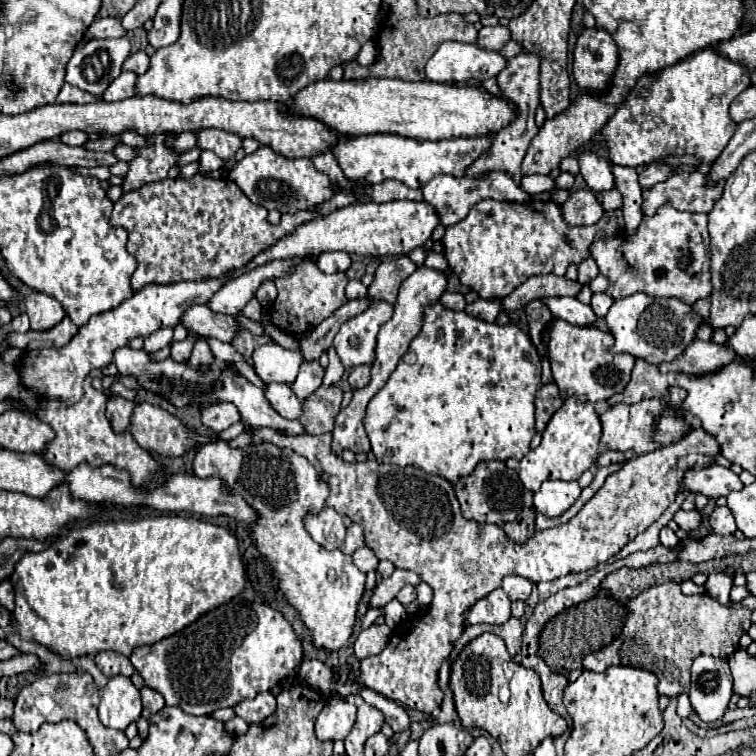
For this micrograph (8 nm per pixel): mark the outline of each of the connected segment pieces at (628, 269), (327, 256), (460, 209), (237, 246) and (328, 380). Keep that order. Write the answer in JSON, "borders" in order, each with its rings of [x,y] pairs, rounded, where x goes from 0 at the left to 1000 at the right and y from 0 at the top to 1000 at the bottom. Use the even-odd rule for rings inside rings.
{"borders":[[[[877,270],[864,286],[851,286],[845,302],[837,310],[811,312],[806,317],[790,317],[779,325],[782,341],[792,352],[792,362],[806,370],[803,389],[808,394],[827,394],[840,386],[853,386],[858,392],[898,394],[906,402],[919,402],[925,394],[938,394],[940,389],[940,333],[935,310],[935,283],[914,283],[893,278],[888,270]]],[[[430,333],[419,341],[419,352],[430,360],[430,362],[440,362],[440,360],[459,360],[464,352],[464,341],[459,333]]],[[[639,228],[636,233],[612,233],[612,235],[602,235],[594,230],[575,233],[567,243],[560,246],[560,259],[562,259],[562,267],[567,267],[575,275],[581,294],[589,302],[607,296],[620,283],[623,272],[634,265],[652,262],[652,265],[673,265],[673,267],[697,267],[702,262],[697,254],[684,249],[681,241],[665,228],[644,228],[644,230]]],[[[258,230],[250,238],[216,238],[163,257],[152,267],[147,296],[163,299],[171,310],[168,333],[184,347],[173,365],[173,378],[176,384],[187,384],[194,376],[229,376],[239,370],[292,365],[327,349],[337,336],[366,320],[372,312],[385,310],[396,296],[470,267],[475,267],[470,259],[446,254],[440,265],[425,270],[419,280],[403,278],[388,286],[377,283],[372,286],[369,299],[361,299],[353,294],[353,278],[335,270],[308,238],[284,238],[279,233]]],[[[438,458],[433,466],[435,466],[435,484],[433,484],[427,508],[430,508],[430,511],[438,511],[438,508],[443,508],[443,505],[451,503],[456,487],[454,487],[454,481],[451,481],[451,476],[448,476],[448,471],[446,471],[446,466],[443,466],[440,458]]]]}

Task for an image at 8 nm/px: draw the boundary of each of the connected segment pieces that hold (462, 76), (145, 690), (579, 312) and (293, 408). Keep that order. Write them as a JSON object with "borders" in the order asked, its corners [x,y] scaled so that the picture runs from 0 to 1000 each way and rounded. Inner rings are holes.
{"borders":[[[[589,56],[567,77],[562,101],[570,108],[615,108],[644,106],[668,90],[673,77],[660,66],[644,66],[631,58]]],[[[189,907],[189,910],[187,910],[187,926],[189,926],[189,934],[197,937],[202,944],[210,942],[210,939],[218,934],[216,921],[213,921],[210,915],[205,915],[202,910],[197,910],[197,907]]],[[[726,392],[726,394],[716,394],[716,399],[729,410],[729,415],[734,421],[742,421],[742,423],[750,423],[755,429],[763,429],[763,431],[782,431],[790,418],[784,415],[782,405],[776,402],[769,402],[763,394],[753,394],[753,392]]],[[[353,508],[351,526],[374,553],[396,553],[398,550],[398,529],[388,524],[388,516],[380,508]]]]}

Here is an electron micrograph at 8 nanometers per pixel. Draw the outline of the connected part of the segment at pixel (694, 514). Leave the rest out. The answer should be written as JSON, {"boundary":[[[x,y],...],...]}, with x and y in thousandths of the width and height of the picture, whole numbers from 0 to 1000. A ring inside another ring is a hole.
{"boundary":[[[898,675],[898,677],[893,680],[893,685],[890,685],[890,688],[896,690],[896,696],[898,696],[901,701],[914,704],[914,701],[925,698],[925,693],[927,693],[927,680],[925,680],[922,675],[911,675],[911,677]]]}

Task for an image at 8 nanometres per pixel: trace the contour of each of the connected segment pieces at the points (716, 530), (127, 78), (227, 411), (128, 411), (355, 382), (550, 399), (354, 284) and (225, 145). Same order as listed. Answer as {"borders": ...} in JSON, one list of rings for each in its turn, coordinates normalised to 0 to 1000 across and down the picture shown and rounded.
{"borders":[[[[954,669],[954,672],[946,672],[938,683],[938,693],[940,693],[940,701],[943,706],[951,706],[951,709],[964,709],[975,701],[972,696],[972,685],[967,680],[967,675],[962,669]]],[[[163,95],[134,127],[139,135],[157,135],[165,130],[176,130],[179,122],[179,111],[181,111],[181,98],[179,95]]],[[[282,534],[276,540],[266,542],[266,558],[269,563],[279,566],[282,571],[295,571],[298,566],[303,566],[306,561],[316,558],[319,550],[313,545],[313,540],[308,534]]],[[[144,524],[144,529],[142,529],[142,550],[144,550],[144,558],[149,561],[149,569],[155,574],[163,574],[171,566],[176,540],[179,540],[176,532],[171,532],[165,526],[157,526],[157,524]]],[[[472,484],[472,487],[467,487],[467,489],[462,492],[462,497],[459,497],[459,505],[464,508],[467,516],[485,511],[488,503],[491,503],[491,487],[488,487],[488,484]]],[[[724,508],[710,519],[708,526],[708,550],[710,550],[710,571],[718,574],[724,558],[729,556],[729,550],[734,548],[734,542],[739,542],[745,534],[745,526],[739,524],[739,516],[734,508]]],[[[462,370],[459,381],[456,381],[456,389],[462,397],[483,397],[488,394],[488,386],[485,386],[485,378],[478,373],[478,370]]],[[[266,169],[258,175],[258,180],[261,180],[261,196],[282,198],[295,212],[306,209],[319,196],[316,180],[290,169]]]]}

